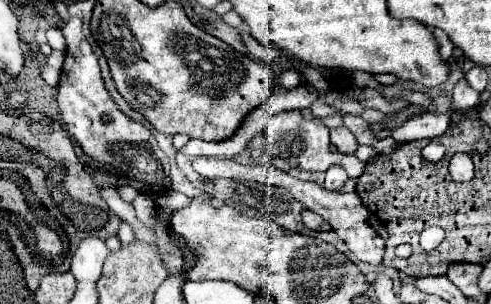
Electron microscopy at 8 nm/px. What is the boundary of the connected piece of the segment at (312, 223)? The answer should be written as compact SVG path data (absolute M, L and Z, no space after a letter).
M303 209L301 217L303 217L303 225L309 227L311 231L329 231L329 223L323 221L317 213L313 213L309 209Z

